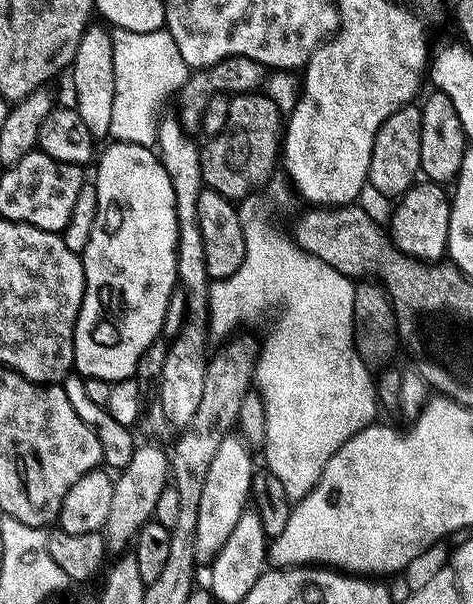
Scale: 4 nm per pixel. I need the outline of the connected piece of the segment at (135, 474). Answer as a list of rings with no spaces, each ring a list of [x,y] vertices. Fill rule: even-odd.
[[[145,442],[131,454],[131,462],[120,469],[119,475],[113,481],[111,494],[111,514],[107,514],[107,522],[103,529],[106,549],[110,553],[121,552],[130,547],[136,540],[139,530],[148,520],[154,519],[157,503],[161,495],[171,484],[170,453],[165,452],[160,443]],[[121,476],[121,477],[120,477]]]

